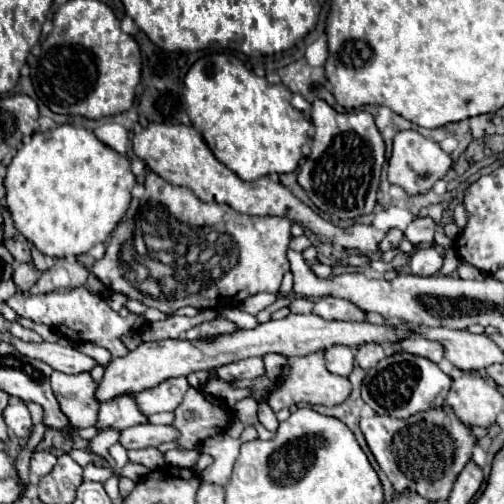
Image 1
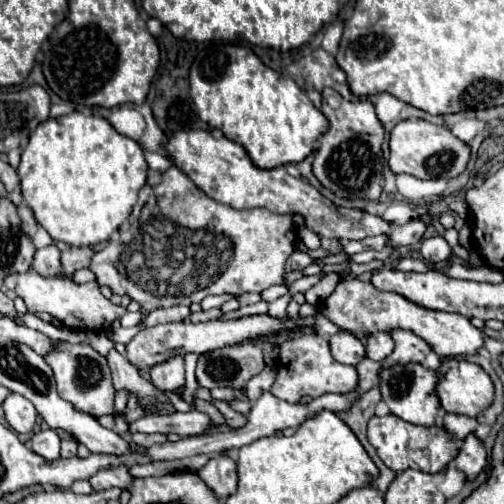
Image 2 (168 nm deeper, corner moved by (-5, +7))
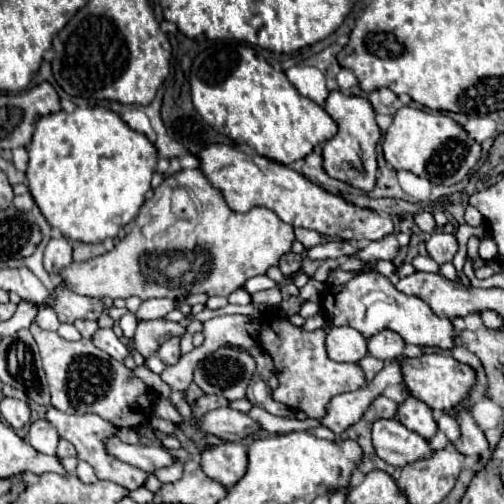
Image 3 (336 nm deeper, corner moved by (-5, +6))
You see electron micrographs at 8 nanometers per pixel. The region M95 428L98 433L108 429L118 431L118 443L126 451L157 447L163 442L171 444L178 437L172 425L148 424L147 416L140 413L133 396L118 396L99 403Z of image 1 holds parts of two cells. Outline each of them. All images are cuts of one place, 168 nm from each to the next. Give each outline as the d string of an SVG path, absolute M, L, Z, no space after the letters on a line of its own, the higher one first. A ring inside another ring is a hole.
M118 396L114 400L99 403L95 425L98 433L108 429L121 433L140 424L147 424L147 416L138 410L135 397Z
M140 424L127 428L120 433L118 443L126 451L140 450L160 446L160 444L171 444L176 441L178 432L172 425Z

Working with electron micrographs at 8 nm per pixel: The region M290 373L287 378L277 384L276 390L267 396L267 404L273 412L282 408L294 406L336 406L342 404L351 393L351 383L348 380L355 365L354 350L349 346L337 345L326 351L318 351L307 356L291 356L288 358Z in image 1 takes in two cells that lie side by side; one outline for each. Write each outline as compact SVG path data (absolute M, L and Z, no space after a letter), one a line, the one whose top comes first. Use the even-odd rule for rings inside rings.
M337 345L325 351L326 369L337 376L348 377L355 365L354 350L349 346Z
M318 351L307 356L291 356L288 358L290 373L287 378L277 384L276 390L267 396L267 404L273 412L280 412L282 408L294 406L336 406L342 404L351 393L351 383L348 377L337 376L326 369L325 351Z

